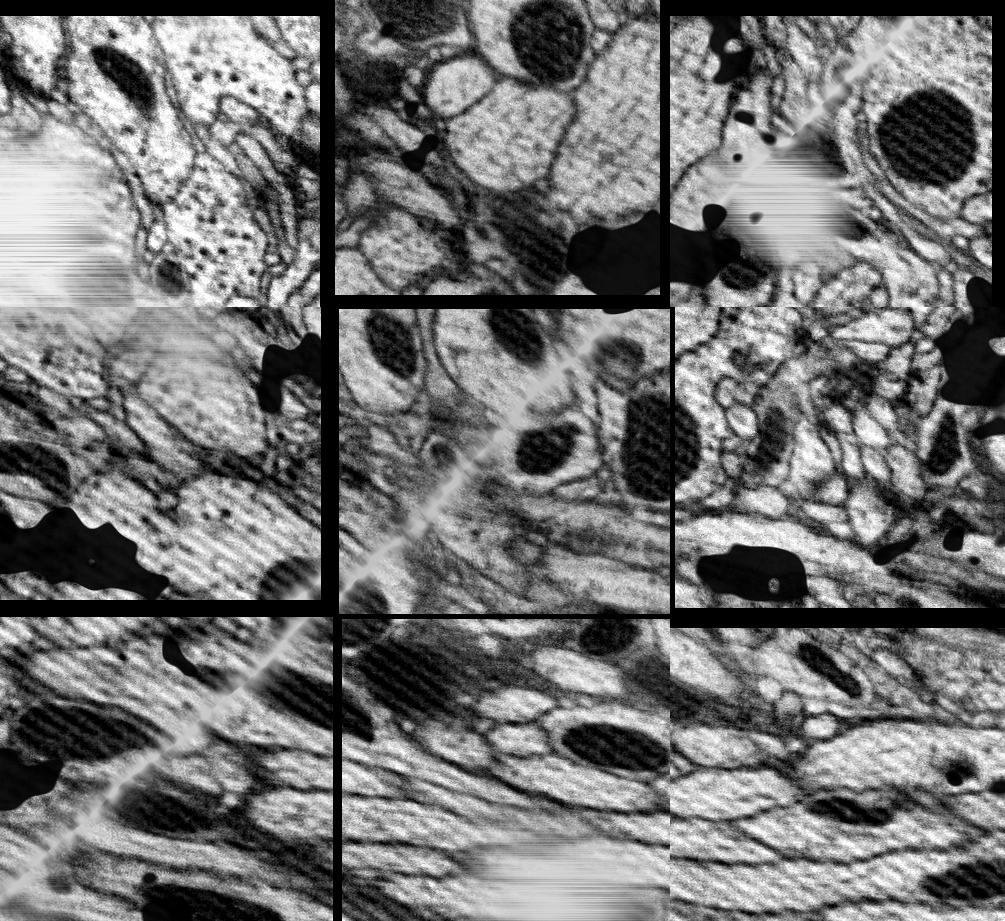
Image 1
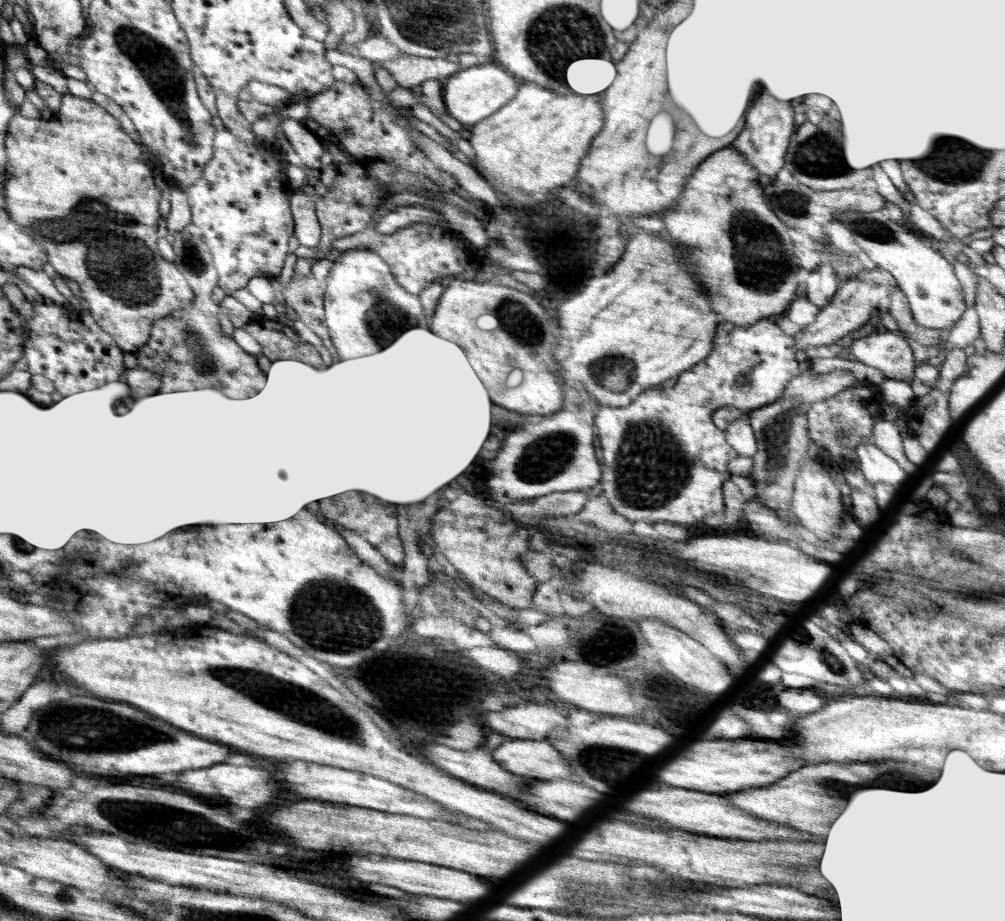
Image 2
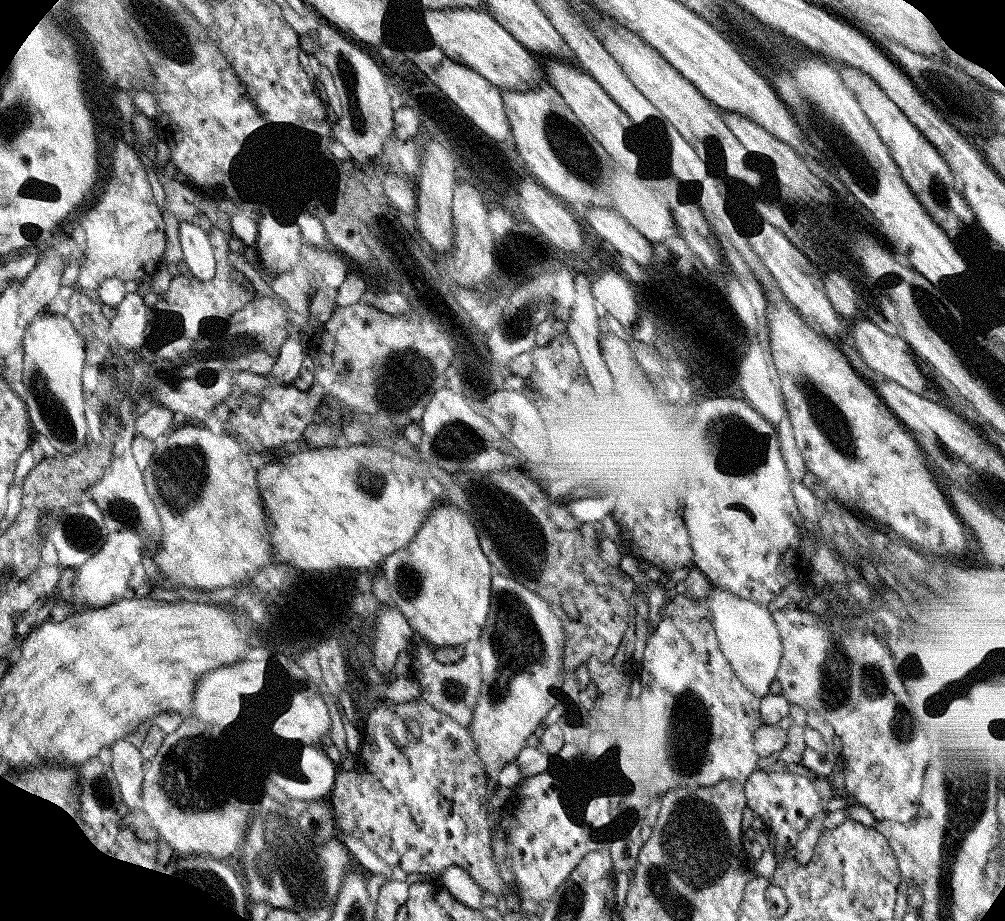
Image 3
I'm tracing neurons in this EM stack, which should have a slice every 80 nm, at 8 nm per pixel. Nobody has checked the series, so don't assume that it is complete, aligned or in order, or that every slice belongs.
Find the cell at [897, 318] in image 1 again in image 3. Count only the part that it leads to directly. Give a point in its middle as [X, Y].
[129, 322]

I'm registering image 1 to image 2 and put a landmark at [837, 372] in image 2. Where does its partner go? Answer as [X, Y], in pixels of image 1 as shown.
[837, 349]

